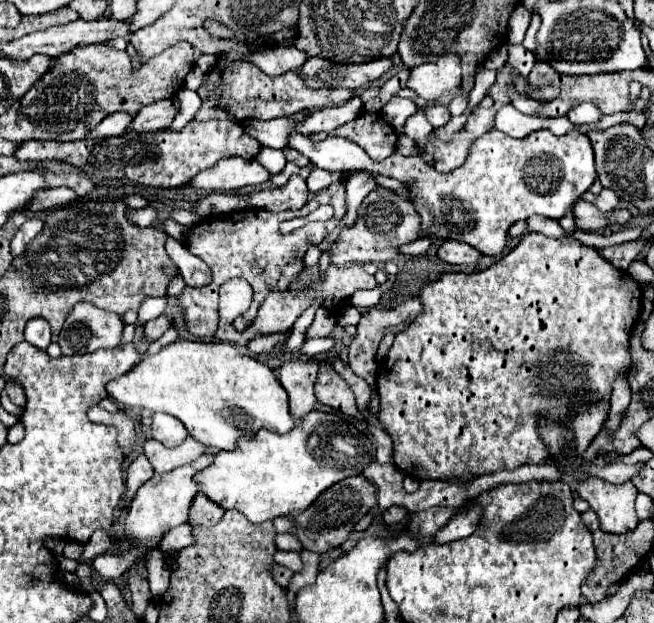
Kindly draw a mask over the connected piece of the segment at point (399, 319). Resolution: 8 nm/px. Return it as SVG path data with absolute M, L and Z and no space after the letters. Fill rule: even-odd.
M412 297L412 299L406 299L402 305L398 305L396 309L382 309L382 307L372 307L368 309L360 323L356 325L356 337L352 339L352 345L348 347L348 363L350 363L350 369L360 375L362 379L366 379L372 387L376 383L376 377L378 377L378 363L376 363L376 349L378 349L378 343L380 339L384 337L384 333L390 329L394 333L400 333L406 325L410 325L418 315L423 311L422 301L418 297Z

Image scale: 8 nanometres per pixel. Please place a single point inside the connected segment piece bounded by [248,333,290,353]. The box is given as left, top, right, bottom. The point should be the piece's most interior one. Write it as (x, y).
(268, 343)

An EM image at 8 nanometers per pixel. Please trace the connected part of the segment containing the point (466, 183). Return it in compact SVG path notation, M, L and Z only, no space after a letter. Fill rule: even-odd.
M496 129L488 131L486 135L478 137L474 141L474 147L470 149L470 159L460 167L450 173L438 173L434 171L428 163L422 161L422 155L410 155L404 157L402 153L394 153L382 163L374 163L362 147L356 143L350 143L342 137L328 137L326 141L314 143L308 135L300 131L292 131L288 145L302 155L306 155L316 167L326 169L326 171L370 171L378 175L388 175L398 181L414 181L410 187L410 199L416 207L416 211L422 215L422 235L428 237L442 237L442 239L456 239L464 241L464 233L472 237L474 241L486 245L478 247L484 255L498 255L506 247L506 231L512 223L528 219L530 215L542 215L550 219L560 219L564 213L574 209L576 199L588 191L588 187L596 179L596 169L594 169L594 153L588 137L578 131L570 131L566 135L552 135L550 131L534 131L528 137L514 139L508 137Z

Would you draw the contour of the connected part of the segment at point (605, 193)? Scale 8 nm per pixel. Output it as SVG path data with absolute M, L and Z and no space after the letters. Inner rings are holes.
M602 189L600 195L596 195L592 201L594 201L594 205L596 205L600 211L612 211L612 209L618 207L620 197L618 197L612 189Z

